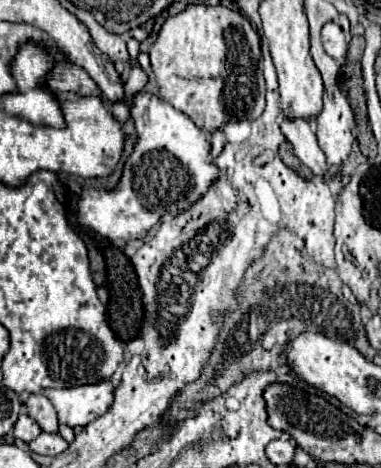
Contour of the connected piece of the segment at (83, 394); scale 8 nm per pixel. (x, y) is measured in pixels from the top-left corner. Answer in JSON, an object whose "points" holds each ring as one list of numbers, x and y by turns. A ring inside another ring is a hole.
{"points":[[102,380,94,386,76,386,62,390,44,390,44,396,58,410,60,424,70,428,88,426,112,404,112,384]]}

